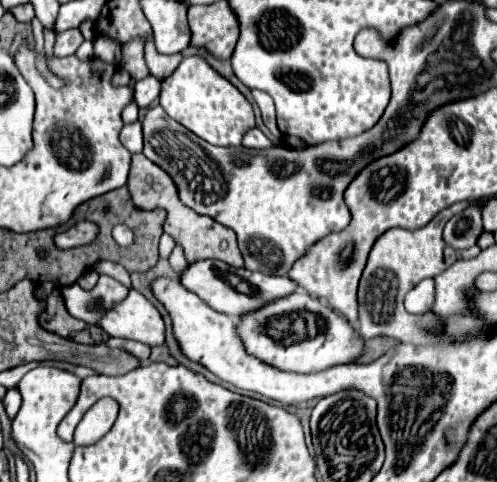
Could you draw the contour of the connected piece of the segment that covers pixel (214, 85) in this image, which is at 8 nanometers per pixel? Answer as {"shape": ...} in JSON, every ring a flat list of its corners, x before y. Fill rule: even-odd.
{"shape":[[200,56,184,58,178,68,162,80,160,106,170,118,176,118,190,132,214,146,240,146,244,132,254,126,254,110,248,100]]}

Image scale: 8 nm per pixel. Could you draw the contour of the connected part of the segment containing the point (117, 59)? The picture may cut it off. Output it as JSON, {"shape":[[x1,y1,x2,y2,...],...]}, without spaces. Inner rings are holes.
{"shape":[[96,36,94,38,94,56,102,58,104,62,114,62,120,64,122,62,122,52,120,52,120,44,108,36]]}

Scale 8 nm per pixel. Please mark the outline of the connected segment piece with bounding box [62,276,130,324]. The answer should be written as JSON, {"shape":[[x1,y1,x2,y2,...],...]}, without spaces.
{"shape":[[100,276,98,284,94,286,92,292,84,292,78,284,70,284,62,288,62,296,64,296,64,304,66,310,78,318,84,320,88,324,96,324,100,320,100,316,112,308,112,304,116,304,118,300,124,300,128,296,128,288,124,284,120,284,114,278,108,276]]}

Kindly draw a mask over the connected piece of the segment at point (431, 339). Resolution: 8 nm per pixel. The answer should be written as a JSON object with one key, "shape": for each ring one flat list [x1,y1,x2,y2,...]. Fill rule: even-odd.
{"shape":[[458,202,441,211,428,226,420,230,404,230,404,228,391,228,380,236,368,258,368,266,362,274,360,288,358,288,358,304,360,304,360,320,358,320,358,334,360,338,368,340,374,336,390,336,408,344,440,344,444,342,438,318,432,314,412,316,404,310,404,296,412,290,420,280,434,278,444,272,452,262,459,259,476,257,477,245,466,250,450,250,442,238,442,228,454,215,460,214,468,204]]}

